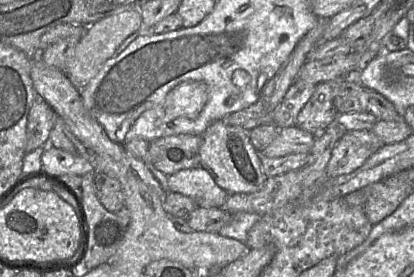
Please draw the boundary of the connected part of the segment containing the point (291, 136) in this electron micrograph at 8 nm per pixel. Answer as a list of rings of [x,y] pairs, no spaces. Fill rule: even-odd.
[[[296,126],[279,129],[275,139],[262,151],[265,157],[281,157],[294,153],[310,153],[315,135]]]

